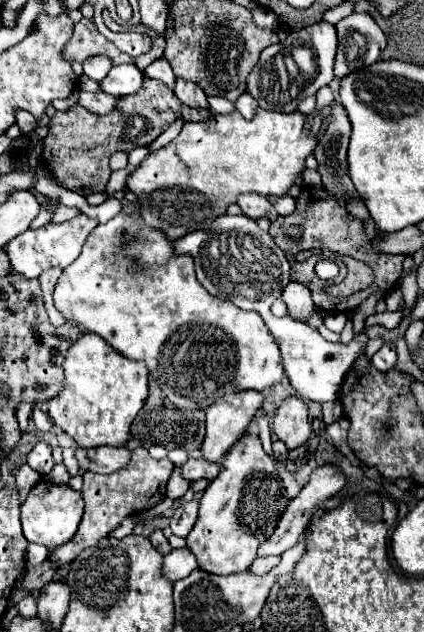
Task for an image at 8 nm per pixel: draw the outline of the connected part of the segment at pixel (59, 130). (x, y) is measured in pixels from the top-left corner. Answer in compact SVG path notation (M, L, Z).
M148 78L148 84L138 90L134 96L126 96L118 106L106 114L90 114L84 106L72 106L64 112L56 112L48 124L48 136L42 140L42 166L68 190L74 190L82 196L104 192L110 178L108 160L118 150L134 150L136 146L150 144L156 140L170 122L182 116L186 122L210 118L208 110L194 110L178 102L178 98L168 90L160 80Z

